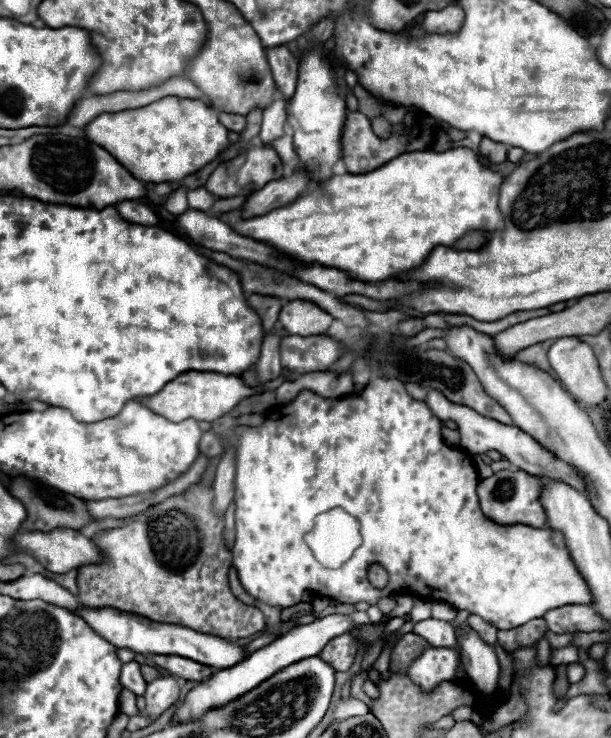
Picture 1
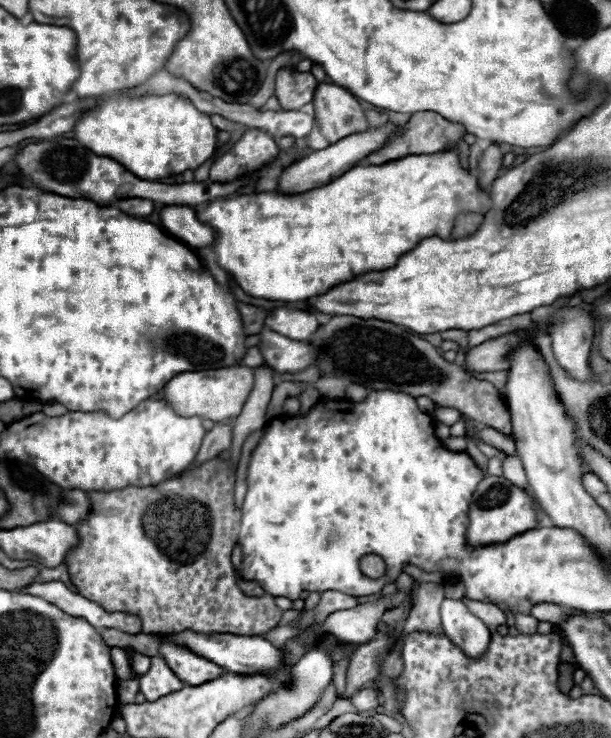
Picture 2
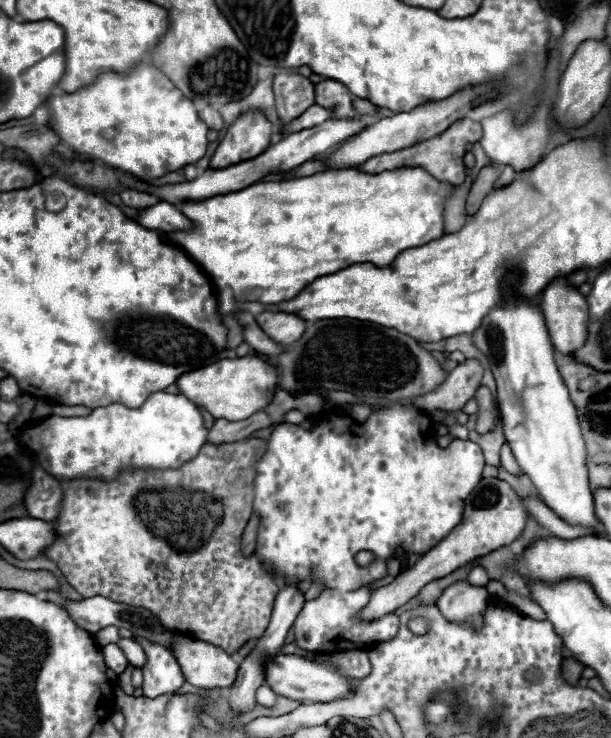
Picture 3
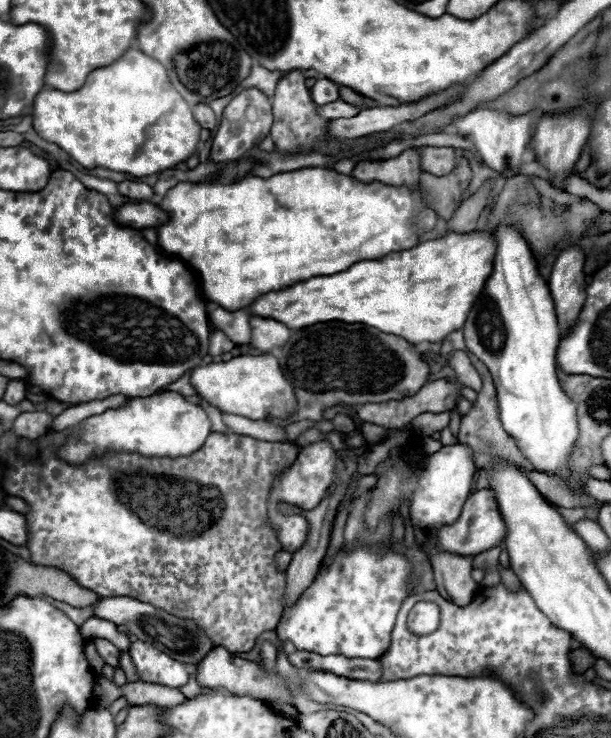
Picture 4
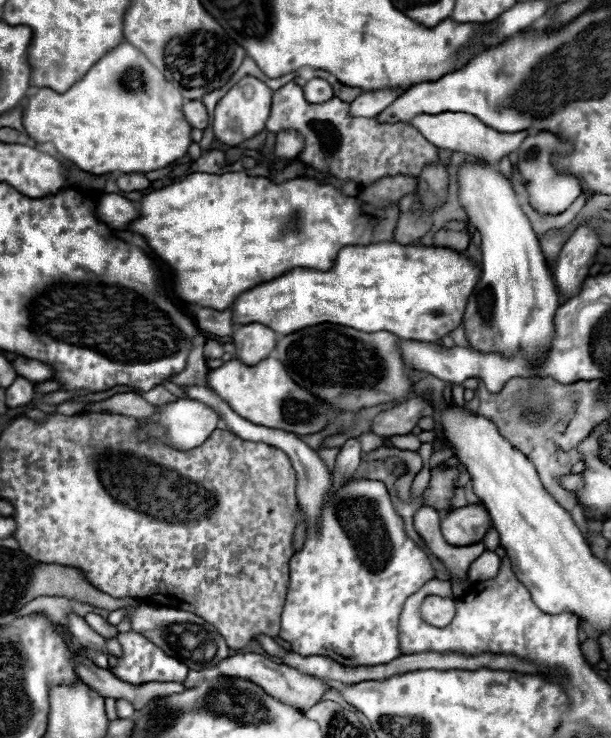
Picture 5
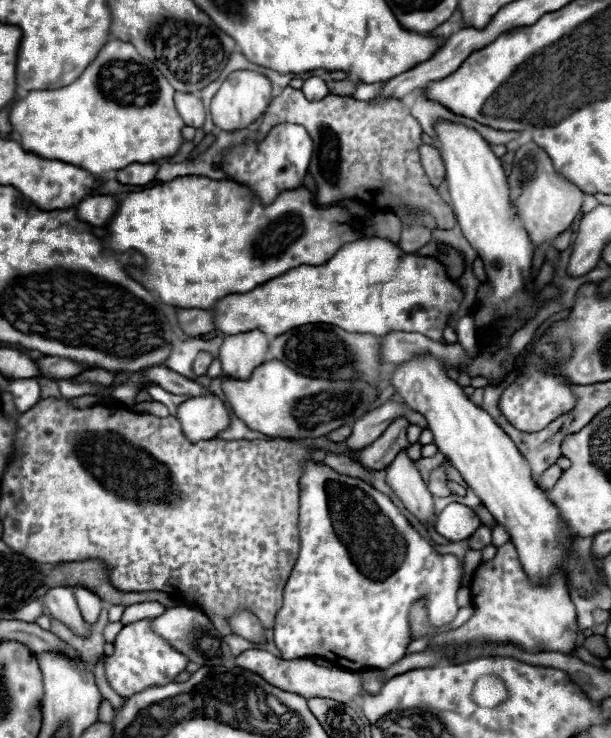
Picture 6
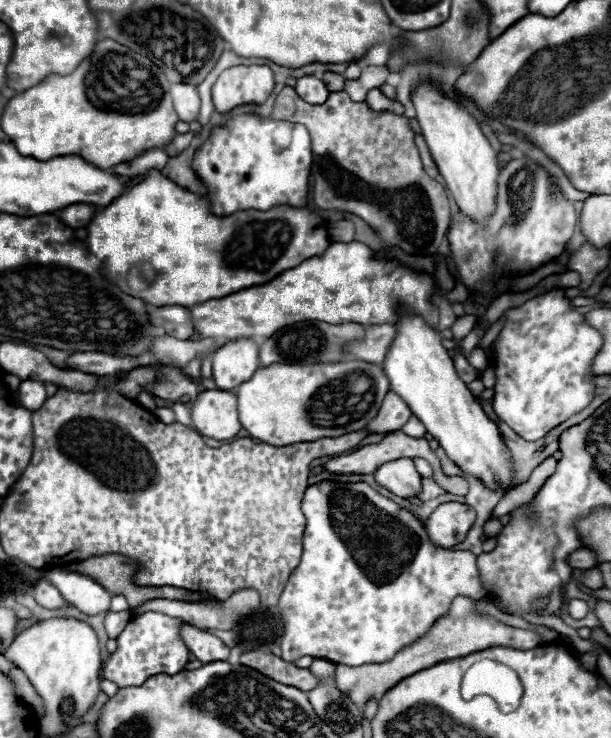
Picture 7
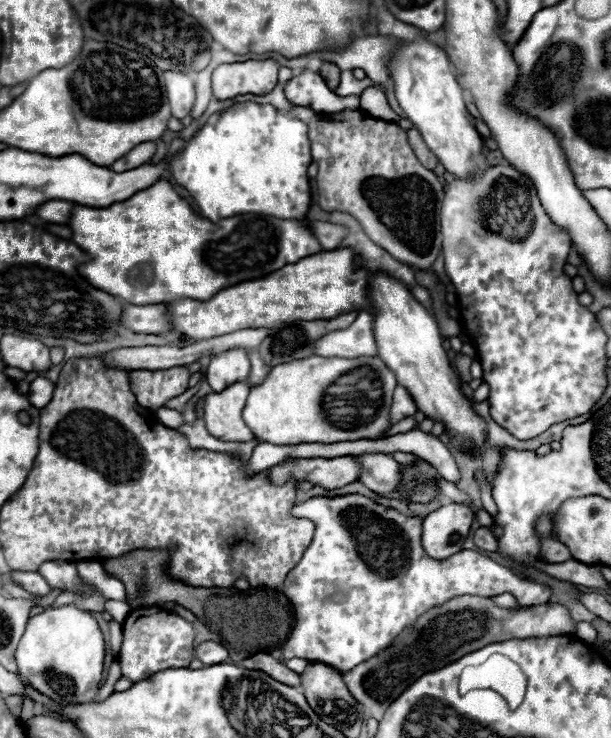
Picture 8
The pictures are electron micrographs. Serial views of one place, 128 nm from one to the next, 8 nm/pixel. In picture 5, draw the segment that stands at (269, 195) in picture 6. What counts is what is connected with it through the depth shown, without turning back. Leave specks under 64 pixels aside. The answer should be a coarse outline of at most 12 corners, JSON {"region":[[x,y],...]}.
{"region":[[296,132],[276,136],[276,158],[292,160],[302,150]]}

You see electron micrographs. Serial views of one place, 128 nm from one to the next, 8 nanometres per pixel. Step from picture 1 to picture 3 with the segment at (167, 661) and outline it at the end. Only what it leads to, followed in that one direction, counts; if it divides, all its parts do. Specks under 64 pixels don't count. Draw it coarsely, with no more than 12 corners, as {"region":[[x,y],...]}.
{"region":[[174,638],[172,654],[186,682],[228,688],[232,656],[208,642]]}

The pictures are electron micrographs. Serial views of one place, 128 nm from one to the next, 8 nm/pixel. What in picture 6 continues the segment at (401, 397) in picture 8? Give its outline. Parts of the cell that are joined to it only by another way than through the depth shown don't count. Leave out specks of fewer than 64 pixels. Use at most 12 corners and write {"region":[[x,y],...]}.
{"region":[[396,402],[362,416],[346,440],[352,452],[370,446],[400,414],[412,424],[428,426],[420,412]]}

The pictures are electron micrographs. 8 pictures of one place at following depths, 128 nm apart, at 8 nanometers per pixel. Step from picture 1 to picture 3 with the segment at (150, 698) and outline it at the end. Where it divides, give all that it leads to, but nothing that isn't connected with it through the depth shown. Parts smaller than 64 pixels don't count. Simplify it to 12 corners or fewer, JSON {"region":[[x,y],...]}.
{"region":[[134,636],[148,660],[142,668],[144,696],[174,694],[184,684],[170,650]]}

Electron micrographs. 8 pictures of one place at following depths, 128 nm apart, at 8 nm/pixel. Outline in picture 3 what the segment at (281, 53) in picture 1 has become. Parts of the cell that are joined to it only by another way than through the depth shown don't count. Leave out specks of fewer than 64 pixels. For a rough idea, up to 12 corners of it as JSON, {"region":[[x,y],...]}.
{"region":[[276,74],[276,112],[286,122],[314,104],[314,84]]}

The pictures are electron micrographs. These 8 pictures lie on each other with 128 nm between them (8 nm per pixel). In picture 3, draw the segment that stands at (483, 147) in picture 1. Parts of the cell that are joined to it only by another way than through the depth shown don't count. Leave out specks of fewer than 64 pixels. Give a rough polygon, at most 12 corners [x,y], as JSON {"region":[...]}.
{"region":[[494,164],[480,170],[474,180],[466,212],[478,212],[484,196],[492,190],[500,170]]}

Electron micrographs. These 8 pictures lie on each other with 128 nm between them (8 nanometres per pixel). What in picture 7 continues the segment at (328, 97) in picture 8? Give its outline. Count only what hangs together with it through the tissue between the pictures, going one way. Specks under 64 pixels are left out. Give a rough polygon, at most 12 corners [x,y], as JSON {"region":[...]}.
{"region":[[316,76],[298,78],[294,90],[308,104],[324,104],[326,84]]}

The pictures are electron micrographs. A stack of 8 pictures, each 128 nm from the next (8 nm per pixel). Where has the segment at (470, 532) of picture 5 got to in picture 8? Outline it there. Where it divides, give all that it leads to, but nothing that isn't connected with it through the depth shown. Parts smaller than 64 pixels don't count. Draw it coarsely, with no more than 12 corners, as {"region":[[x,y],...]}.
{"region":[[450,502],[422,522],[432,558],[462,550],[474,522],[466,504]]}

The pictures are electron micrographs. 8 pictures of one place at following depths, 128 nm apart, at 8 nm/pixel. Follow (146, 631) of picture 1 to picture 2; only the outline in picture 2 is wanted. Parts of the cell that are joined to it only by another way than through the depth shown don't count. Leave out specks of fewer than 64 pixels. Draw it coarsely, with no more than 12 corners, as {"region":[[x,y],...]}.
{"region":[[152,634],[226,668],[270,672],[282,654],[262,636]]}

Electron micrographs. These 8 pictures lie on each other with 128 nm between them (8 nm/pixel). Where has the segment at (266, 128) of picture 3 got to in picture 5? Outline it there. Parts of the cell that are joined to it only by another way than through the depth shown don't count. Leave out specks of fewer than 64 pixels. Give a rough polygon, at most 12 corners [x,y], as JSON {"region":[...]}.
{"region":[[244,76],[214,110],[214,136],[238,146],[266,128],[272,90]]}

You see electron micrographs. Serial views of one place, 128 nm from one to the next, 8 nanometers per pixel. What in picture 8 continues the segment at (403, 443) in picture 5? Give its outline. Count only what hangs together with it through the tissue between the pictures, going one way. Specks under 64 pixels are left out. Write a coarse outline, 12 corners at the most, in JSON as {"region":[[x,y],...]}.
{"region":[[362,454],[360,480],[372,492],[398,488],[402,468],[388,454]]}

